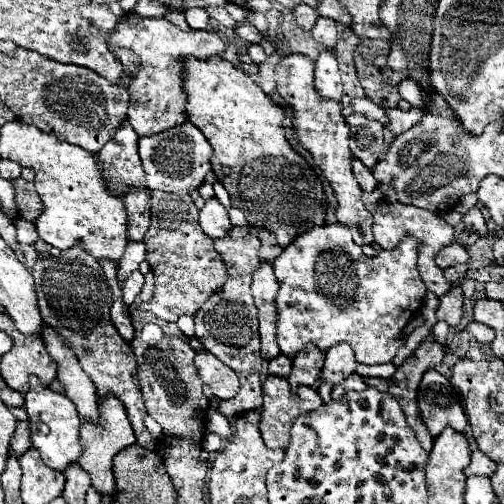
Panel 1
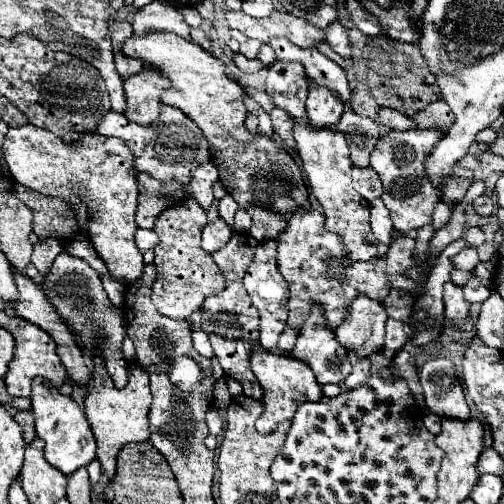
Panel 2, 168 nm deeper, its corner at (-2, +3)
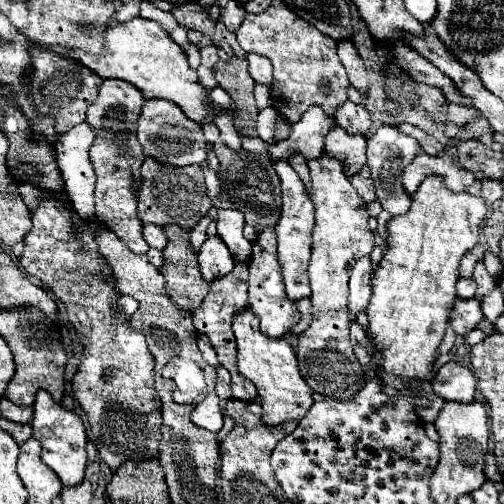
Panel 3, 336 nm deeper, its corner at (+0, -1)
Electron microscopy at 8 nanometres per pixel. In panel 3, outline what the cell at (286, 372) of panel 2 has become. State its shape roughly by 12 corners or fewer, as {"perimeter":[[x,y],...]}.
{"perimeter":[[245,308],[233,316],[237,368],[263,422],[299,420],[311,388],[287,340]]}

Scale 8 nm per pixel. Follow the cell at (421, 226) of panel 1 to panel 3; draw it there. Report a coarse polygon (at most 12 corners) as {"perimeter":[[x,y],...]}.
{"perimeter":[[457,300],[451,328],[469,334],[483,322],[479,300]]}

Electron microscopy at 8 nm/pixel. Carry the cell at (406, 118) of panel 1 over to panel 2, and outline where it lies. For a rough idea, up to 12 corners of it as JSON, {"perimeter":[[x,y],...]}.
{"perimeter":[[443,100],[427,104],[411,116],[417,128],[439,126],[445,132],[455,122]]}

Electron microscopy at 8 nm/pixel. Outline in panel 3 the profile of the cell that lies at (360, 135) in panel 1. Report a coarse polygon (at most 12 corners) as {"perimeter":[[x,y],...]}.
{"perimeter":[[339,126],[325,136],[323,152],[351,178],[365,164],[365,142]]}

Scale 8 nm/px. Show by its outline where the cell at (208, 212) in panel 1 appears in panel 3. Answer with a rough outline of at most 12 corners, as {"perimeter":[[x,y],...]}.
{"perimeter":[[219,236],[207,238],[199,252],[199,270],[207,282],[235,266]]}

